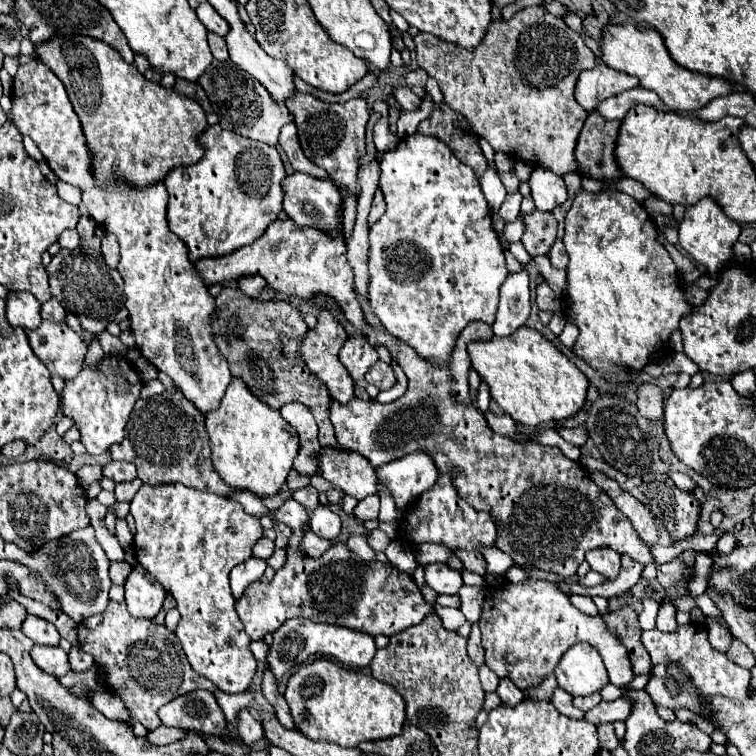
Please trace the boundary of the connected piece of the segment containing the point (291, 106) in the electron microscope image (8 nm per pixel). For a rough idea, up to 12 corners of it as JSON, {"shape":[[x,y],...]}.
{"shape":[[286,102],[300,146],[338,190],[360,194],[368,104]]}

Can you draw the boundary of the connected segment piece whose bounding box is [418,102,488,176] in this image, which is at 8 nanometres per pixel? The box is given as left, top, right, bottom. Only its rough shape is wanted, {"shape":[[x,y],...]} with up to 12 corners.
{"shape":[[446,104],[418,126],[446,142],[476,176],[488,168],[478,134]]}

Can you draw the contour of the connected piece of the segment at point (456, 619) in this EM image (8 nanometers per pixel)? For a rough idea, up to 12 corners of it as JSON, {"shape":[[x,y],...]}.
{"shape":[[442,606],[436,614],[442,618],[446,630],[458,630],[466,618],[456,610],[444,610]]}

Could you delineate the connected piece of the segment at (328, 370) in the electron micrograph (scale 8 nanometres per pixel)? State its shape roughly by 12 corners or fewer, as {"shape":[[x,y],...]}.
{"shape":[[320,312],[302,342],[282,340],[284,354],[302,358],[332,398],[354,398],[354,380],[338,360],[346,336]]}

